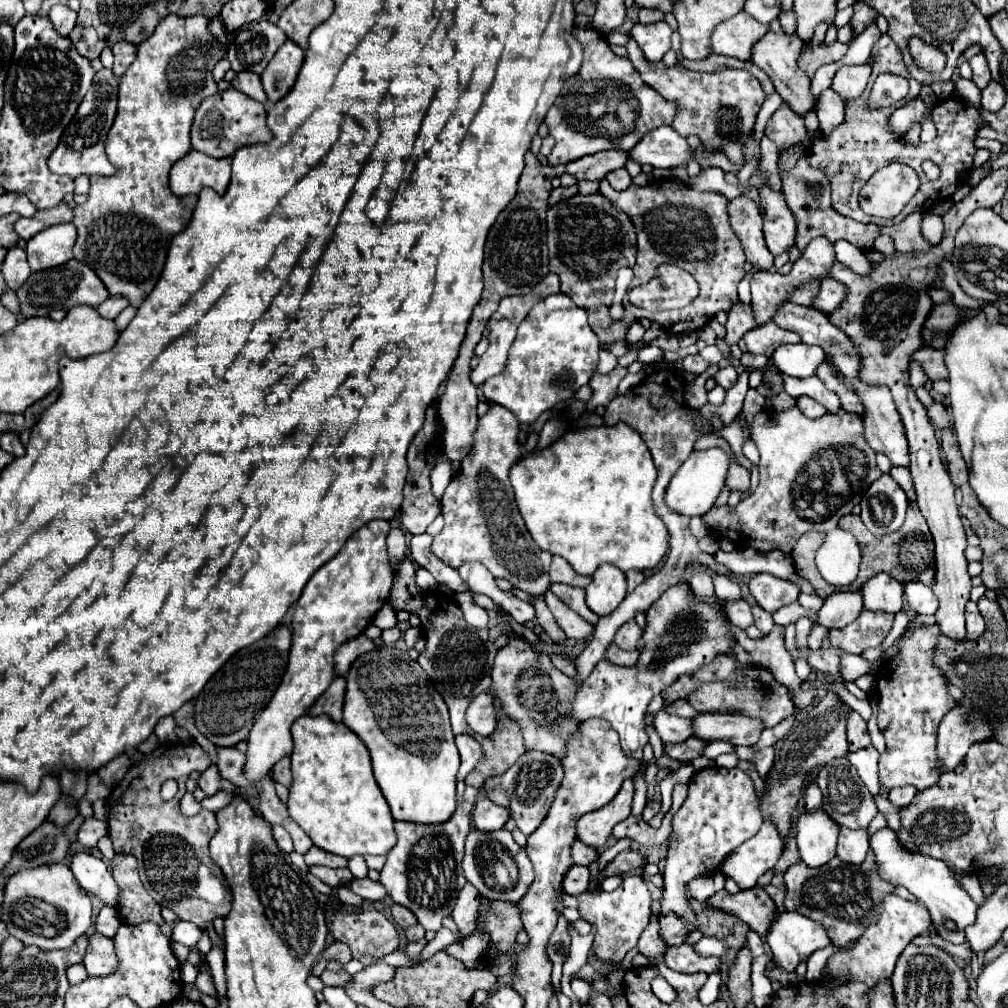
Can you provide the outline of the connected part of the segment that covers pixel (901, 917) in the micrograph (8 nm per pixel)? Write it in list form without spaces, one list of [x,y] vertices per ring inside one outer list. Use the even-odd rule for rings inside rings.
[[[885,897],[885,913],[881,915],[881,919],[867,927],[863,937],[853,945],[853,949],[849,951],[835,951],[829,959],[827,959],[827,973],[829,975],[845,975],[849,977],[849,981],[861,981],[867,987],[875,987],[885,979],[891,979],[895,963],[901,955],[901,951],[911,943],[913,937],[923,935],[929,927],[931,927],[931,917],[927,913],[927,909],[905,901],[901,897]]]

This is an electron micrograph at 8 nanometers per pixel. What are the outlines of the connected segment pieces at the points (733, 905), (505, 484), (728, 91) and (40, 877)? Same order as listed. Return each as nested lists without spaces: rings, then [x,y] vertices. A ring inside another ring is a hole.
[[[753,887],[749,891],[739,891],[735,895],[729,895],[725,889],[713,895],[707,901],[711,907],[723,909],[741,921],[745,921],[765,943],[767,931],[773,923],[773,917],[777,915],[777,907],[773,899],[765,893],[763,887]]]
[[[491,405],[487,415],[479,419],[473,451],[463,459],[463,471],[457,471],[443,495],[445,527],[433,539],[431,551],[453,569],[459,569],[467,561],[479,561],[493,577],[507,579],[513,587],[537,595],[551,585],[549,565],[553,555],[537,547],[513,497],[509,471],[523,457],[517,433],[519,423],[505,407]]]
[[[627,33],[627,55],[635,69],[639,71],[641,79],[651,85],[655,91],[659,91],[665,99],[677,101],[677,117],[673,121],[673,129],[679,135],[699,135],[705,151],[723,151],[733,163],[743,163],[741,147],[745,139],[751,135],[757,111],[761,109],[765,101],[765,93],[759,85],[759,81],[747,73],[747,71],[721,71],[721,73],[697,73],[689,71],[683,65],[667,67],[663,61],[651,63],[635,43],[635,39]]]
[[[63,863],[41,865],[37,869],[21,869],[13,877],[9,877],[9,881],[5,885],[5,901],[1,905],[1,911],[3,911],[1,921],[7,925],[7,929],[9,929],[9,933],[13,937],[17,937],[23,945],[35,945],[35,947],[41,947],[45,951],[49,951],[49,949],[69,949],[79,935],[85,935],[89,931],[89,927],[93,923],[91,921],[91,899],[89,899],[89,893],[79,887],[79,883],[75,881],[71,869],[67,865],[63,865]],[[25,897],[41,899],[41,901],[57,907],[59,911],[63,911],[67,927],[63,931],[59,931],[55,937],[33,935],[33,933],[27,933],[27,931],[15,927],[15,923],[9,919],[9,911],[13,907],[13,899],[25,899]]]

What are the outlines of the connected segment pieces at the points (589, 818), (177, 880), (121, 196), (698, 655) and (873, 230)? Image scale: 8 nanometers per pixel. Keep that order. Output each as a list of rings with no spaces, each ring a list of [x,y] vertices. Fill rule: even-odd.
[[[627,779],[621,787],[621,791],[615,795],[615,799],[611,803],[607,803],[605,807],[591,811],[587,815],[583,815],[577,821],[577,837],[579,841],[595,847],[597,851],[605,849],[607,839],[611,837],[611,829],[629,817],[631,813],[631,801],[633,801],[633,781]]]
[[[185,745],[185,747],[157,747],[149,755],[143,757],[141,763],[131,765],[127,775],[119,781],[119,785],[111,791],[107,797],[109,805],[109,837],[113,841],[115,853],[131,853],[139,861],[139,875],[149,891],[149,895],[161,905],[169,907],[177,919],[191,921],[199,929],[207,931],[209,925],[217,917],[225,917],[231,907],[231,891],[225,885],[223,871],[209,855],[209,841],[217,831],[217,819],[215,813],[205,811],[205,819],[185,819],[185,815],[179,811],[179,801],[185,795],[185,781],[189,779],[189,773],[195,769],[207,769],[209,757],[199,745]],[[175,779],[179,783],[179,791],[171,801],[163,801],[159,797],[159,787],[167,781]]]
[[[169,15],[149,39],[137,45],[137,59],[131,63],[131,67],[119,81],[117,115],[105,141],[107,157],[117,171],[111,177],[93,175],[87,201],[73,209],[73,225],[77,227],[77,243],[73,247],[75,259],[95,269],[109,293],[125,295],[135,309],[153,291],[163,271],[171,239],[177,233],[185,231],[191,221],[195,199],[177,197],[169,191],[169,171],[175,161],[179,161],[191,151],[189,131],[195,111],[205,97],[217,93],[217,83],[211,75],[211,69],[223,57],[225,49],[209,33],[209,19],[203,15]]]
[[[685,585],[665,591],[665,595],[661,595],[661,599],[657,599],[657,603],[653,603],[647,611],[647,625],[643,633],[645,649],[639,655],[637,665],[619,667],[605,659],[597,663],[589,679],[577,685],[577,693],[571,703],[571,715],[577,721],[585,721],[589,717],[607,719],[619,733],[625,755],[641,761],[643,747],[649,743],[643,719],[651,697],[673,685],[679,675],[697,671],[697,667],[711,663],[721,653],[735,657],[731,653],[735,639],[727,625],[729,619],[723,609],[715,611],[713,607],[701,603],[695,595],[687,593]]]
[[[799,151],[799,153],[801,153],[799,161],[789,171],[779,169],[787,207],[791,209],[791,213],[795,215],[795,221],[797,221],[797,247],[799,247],[799,251],[803,253],[805,247],[809,245],[809,241],[815,239],[815,237],[827,237],[831,243],[835,243],[839,239],[845,239],[851,245],[859,247],[861,251],[873,249],[873,241],[881,235],[879,227],[877,225],[863,225],[863,223],[845,219],[845,217],[841,217],[839,213],[833,211],[829,179],[825,179],[825,173],[821,169],[809,165],[807,155],[803,151]]]

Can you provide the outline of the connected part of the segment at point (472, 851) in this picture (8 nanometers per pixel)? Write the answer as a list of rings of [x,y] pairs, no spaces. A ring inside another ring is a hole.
[[[471,829],[465,841],[465,859],[463,859],[465,879],[477,887],[477,891],[495,901],[513,901],[521,899],[529,885],[533,883],[533,865],[523,847],[519,847],[507,829],[499,831],[481,831]]]

